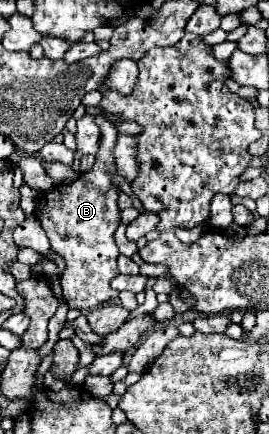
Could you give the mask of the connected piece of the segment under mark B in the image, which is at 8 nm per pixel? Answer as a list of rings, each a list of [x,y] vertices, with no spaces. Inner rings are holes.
[[[95,117],[95,123],[101,127],[101,143],[97,153],[97,163],[91,171],[81,173],[69,185],[57,185],[46,193],[38,196],[37,219],[49,241],[51,249],[65,259],[65,273],[63,273],[63,297],[69,307],[73,309],[95,309],[97,305],[109,301],[111,297],[119,297],[119,291],[111,289],[111,279],[119,273],[117,271],[117,257],[119,249],[115,245],[113,233],[121,223],[121,213],[117,211],[117,197],[119,189],[111,183],[111,175],[115,171],[113,163],[113,147],[117,139],[117,129],[103,117]]]

